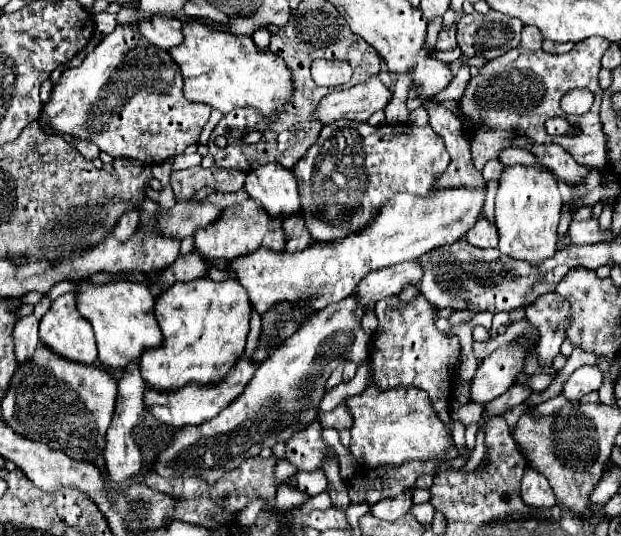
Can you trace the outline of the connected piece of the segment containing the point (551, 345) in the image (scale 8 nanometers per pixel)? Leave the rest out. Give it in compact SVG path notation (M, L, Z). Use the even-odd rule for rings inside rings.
M556 292L542 294L530 306L526 306L526 318L540 330L540 364L550 366L554 356L560 352L560 344L566 340L566 330L572 322L570 302L558 300Z

